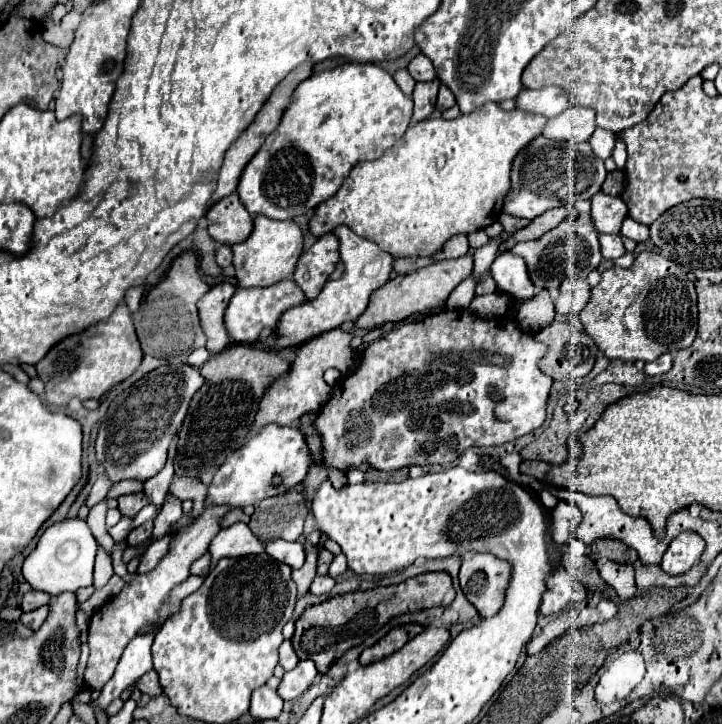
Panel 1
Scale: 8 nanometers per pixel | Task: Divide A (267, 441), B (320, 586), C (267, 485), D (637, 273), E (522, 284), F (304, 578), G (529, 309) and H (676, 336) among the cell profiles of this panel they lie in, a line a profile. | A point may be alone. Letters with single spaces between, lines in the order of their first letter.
A C
B
D H
E
F
G

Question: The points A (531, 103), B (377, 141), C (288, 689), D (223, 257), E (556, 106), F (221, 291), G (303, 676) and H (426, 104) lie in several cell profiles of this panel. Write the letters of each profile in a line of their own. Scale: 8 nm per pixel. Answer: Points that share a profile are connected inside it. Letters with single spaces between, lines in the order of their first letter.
A E
B
C G
D
F
H

